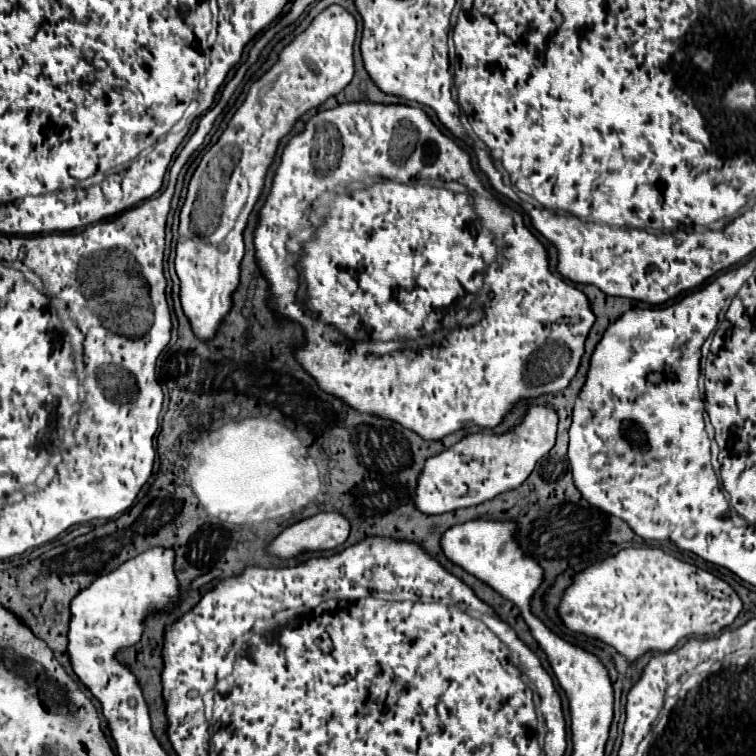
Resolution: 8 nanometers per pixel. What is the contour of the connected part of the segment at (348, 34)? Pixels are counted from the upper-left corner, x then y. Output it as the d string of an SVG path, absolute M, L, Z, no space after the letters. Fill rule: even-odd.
M340 6L326 8L308 28L306 32L298 34L282 52L280 60L252 84L244 104L236 110L234 118L230 120L228 128L220 136L220 140L202 156L190 186L188 196L180 212L180 228L178 228L178 244L176 244L176 274L180 278L180 300L184 314L188 316L192 330L198 338L210 340L220 320L232 308L230 296L238 286L238 272L240 260L244 256L244 228L248 224L248 216L258 202L264 180L270 164L274 162L278 142L292 132L294 124L304 116L308 110L318 108L328 98L342 92L352 76L354 76L354 62L352 62L352 46L356 38L356 20Z

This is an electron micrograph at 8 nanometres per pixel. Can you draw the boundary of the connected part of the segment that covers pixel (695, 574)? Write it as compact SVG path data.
M626 548L604 562L588 566L584 572L576 574L574 584L566 590L558 608L570 630L614 646L628 660L636 660L648 650L668 652L688 636L712 636L730 626L740 610L742 602L730 584L707 570L666 554L660 548Z

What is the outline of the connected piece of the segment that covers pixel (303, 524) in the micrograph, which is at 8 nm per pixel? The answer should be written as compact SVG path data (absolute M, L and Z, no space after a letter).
M320 512L288 526L268 546L268 552L278 558L292 558L302 552L334 550L346 542L348 534L350 524L340 516L340 512Z

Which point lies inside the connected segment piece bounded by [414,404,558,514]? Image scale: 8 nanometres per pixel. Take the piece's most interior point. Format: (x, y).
(481, 466)

